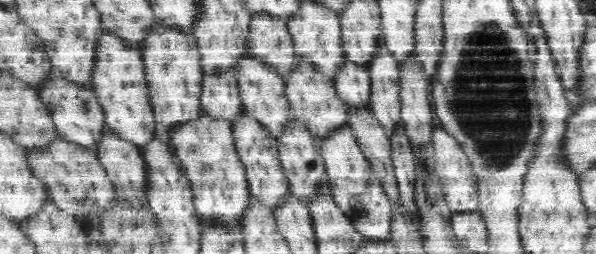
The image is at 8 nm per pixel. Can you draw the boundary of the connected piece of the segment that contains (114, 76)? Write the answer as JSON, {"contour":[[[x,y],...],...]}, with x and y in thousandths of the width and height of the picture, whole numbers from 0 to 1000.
{"contour":[[[176,138],[164,177],[164,252],[154,343],[166,406],[176,429],[181,508],[190,535],[213,551],[235,587],[258,559],[262,476],[237,205],[216,185],[196,142]]]}

